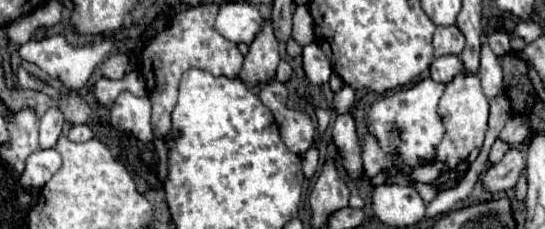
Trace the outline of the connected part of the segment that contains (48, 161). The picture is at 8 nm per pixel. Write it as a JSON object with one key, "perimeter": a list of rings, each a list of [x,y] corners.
{"perimeter":[[[49,148],[49,150],[33,152],[27,158],[27,168],[19,178],[19,184],[25,188],[29,186],[41,188],[51,180],[51,176],[59,170],[59,166],[61,166],[61,154],[57,150]]]}

